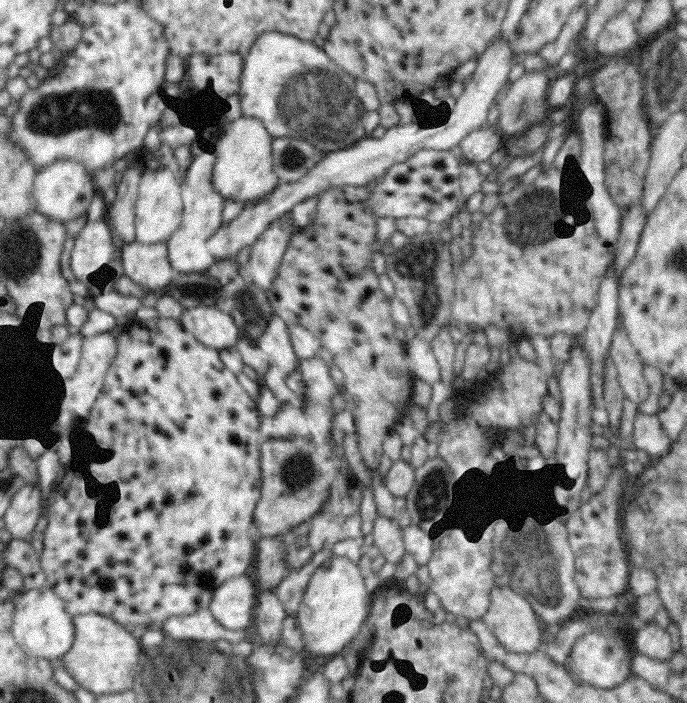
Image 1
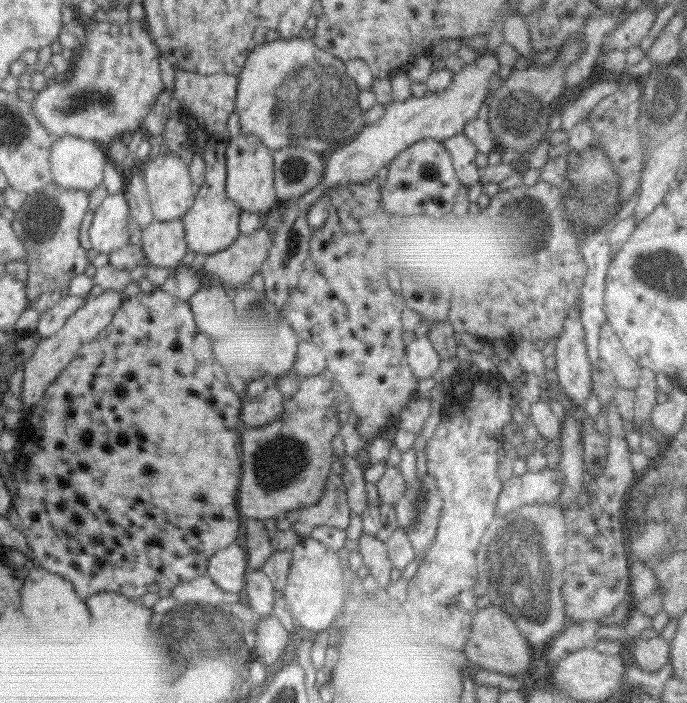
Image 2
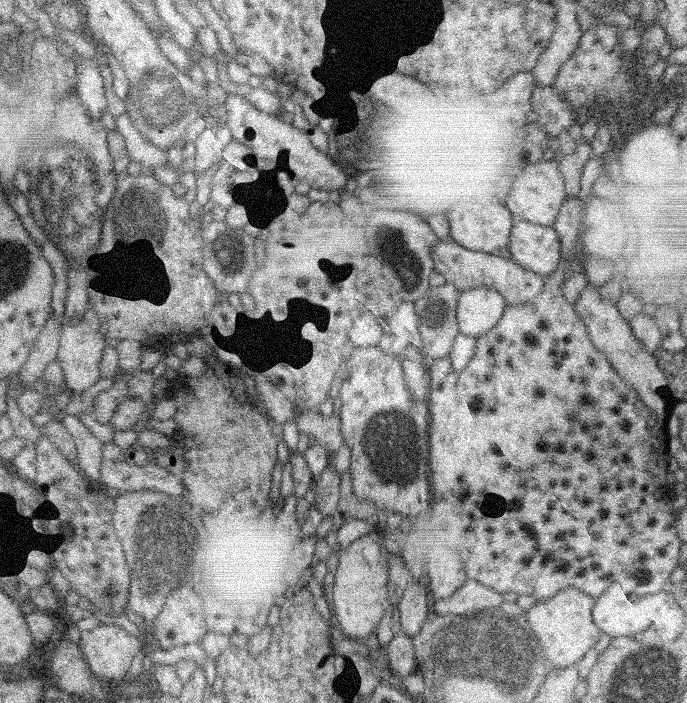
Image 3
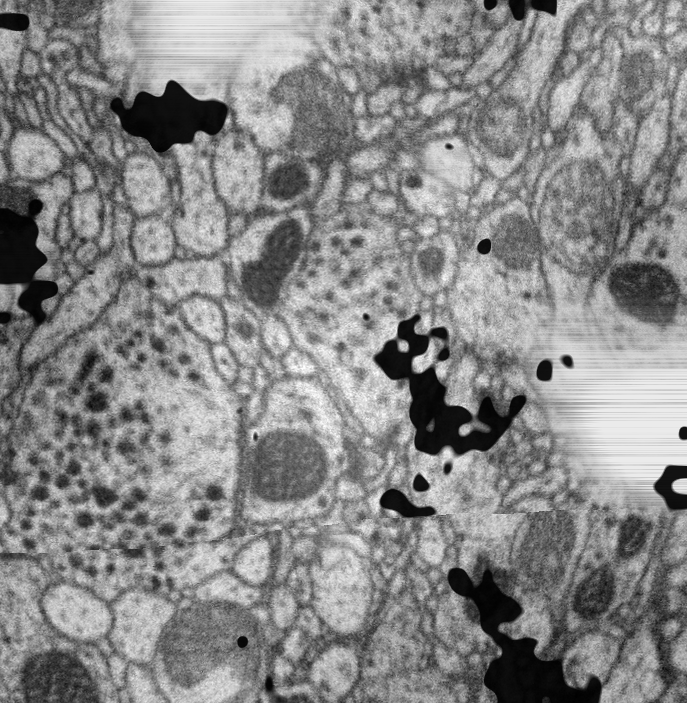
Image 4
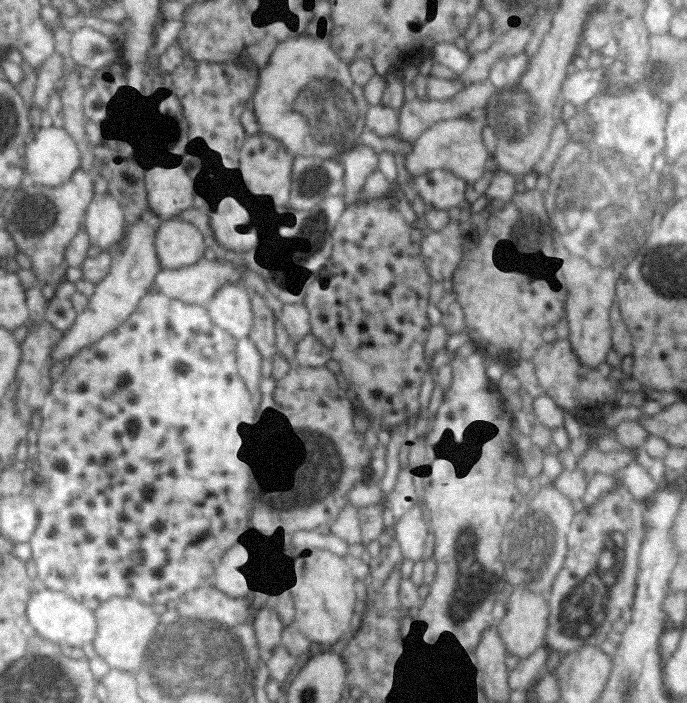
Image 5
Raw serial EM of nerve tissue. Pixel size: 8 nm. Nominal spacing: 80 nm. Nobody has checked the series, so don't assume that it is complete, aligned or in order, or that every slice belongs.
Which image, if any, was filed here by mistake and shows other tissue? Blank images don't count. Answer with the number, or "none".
none

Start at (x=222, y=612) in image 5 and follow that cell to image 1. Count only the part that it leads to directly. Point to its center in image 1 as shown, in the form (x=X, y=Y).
(x=203, y=627)

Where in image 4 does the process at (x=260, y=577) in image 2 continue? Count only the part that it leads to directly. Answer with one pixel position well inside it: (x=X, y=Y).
(x=284, y=604)

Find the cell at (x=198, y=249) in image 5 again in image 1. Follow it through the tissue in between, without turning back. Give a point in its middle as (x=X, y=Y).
(x=149, y=266)

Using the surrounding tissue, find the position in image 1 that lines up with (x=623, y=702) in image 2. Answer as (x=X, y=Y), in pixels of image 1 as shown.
(x=630, y=690)

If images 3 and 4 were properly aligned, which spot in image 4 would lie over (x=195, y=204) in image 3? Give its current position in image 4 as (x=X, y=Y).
(x=465, y=221)

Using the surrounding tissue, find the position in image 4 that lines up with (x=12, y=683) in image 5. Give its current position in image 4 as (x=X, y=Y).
(x=33, y=678)

